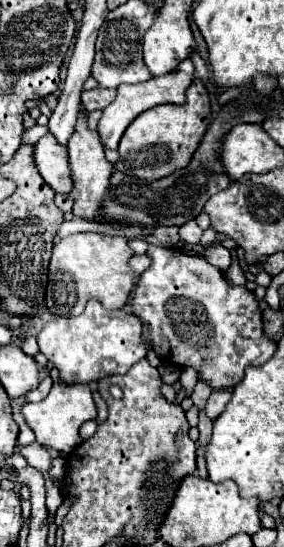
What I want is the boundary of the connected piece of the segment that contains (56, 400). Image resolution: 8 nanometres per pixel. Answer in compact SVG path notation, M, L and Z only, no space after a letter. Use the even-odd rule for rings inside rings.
M52 369L50 375L56 375L56 385L52 385L48 397L38 403L26 403L20 413L26 419L28 427L34 431L36 441L40 445L70 453L76 445L82 443L80 435L78 435L80 425L90 419L96 419L96 405L94 405L88 385L66 385L64 381L60 381L56 369Z

